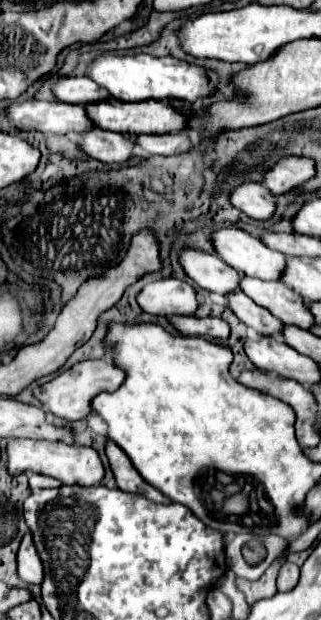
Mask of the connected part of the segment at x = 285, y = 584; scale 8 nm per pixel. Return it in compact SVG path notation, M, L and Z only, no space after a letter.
M286 561L278 573L278 591L290 591L300 577L300 567L296 563Z

